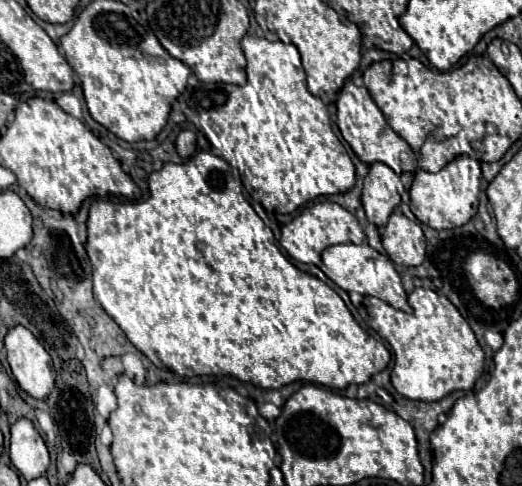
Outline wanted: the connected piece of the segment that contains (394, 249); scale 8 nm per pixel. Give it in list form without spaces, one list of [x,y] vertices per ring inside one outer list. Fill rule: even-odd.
[[[395,211],[389,217],[389,223],[385,225],[381,239],[393,263],[417,267],[425,261],[425,235],[421,227],[415,221],[407,219],[401,211]]]

